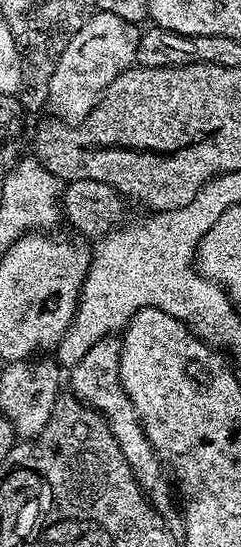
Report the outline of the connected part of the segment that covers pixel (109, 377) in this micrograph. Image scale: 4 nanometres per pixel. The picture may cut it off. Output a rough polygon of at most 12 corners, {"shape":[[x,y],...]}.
{"shape":[[102,338],[69,370],[73,396],[106,418],[142,492],[176,509],[120,379],[122,346]]}

